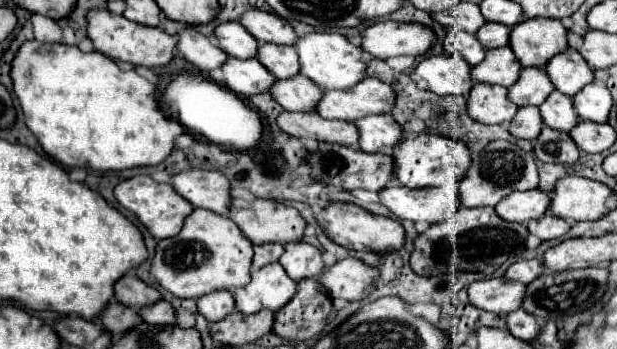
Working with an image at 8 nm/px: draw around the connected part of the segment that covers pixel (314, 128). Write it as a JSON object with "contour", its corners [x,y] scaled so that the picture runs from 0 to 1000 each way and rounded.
{"contour":[[[457,318],[447,335],[447,358],[473,393],[506,393],[515,404],[535,404],[551,415],[577,415],[580,404],[580,381],[571,352],[551,341],[532,347],[522,341],[515,324]]]}

